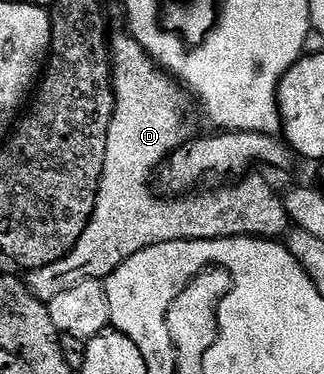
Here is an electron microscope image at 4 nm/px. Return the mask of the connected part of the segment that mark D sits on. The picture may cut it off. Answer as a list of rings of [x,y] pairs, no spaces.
[[[130,32],[122,33],[112,33],[109,38],[111,87],[115,90],[115,111],[111,117],[109,136],[105,144],[105,168],[99,181],[97,204],[93,208],[93,216],[89,224],[85,224],[81,238],[77,240],[77,244],[73,244],[69,253],[61,260],[40,270],[32,270],[26,275],[27,287],[42,302],[49,303],[53,300],[53,296],[61,296],[61,292],[69,292],[69,288],[82,282],[110,278],[117,268],[121,268],[121,264],[125,264],[125,260],[129,260],[129,256],[137,256],[137,252],[145,248],[170,242],[217,240],[218,238],[279,240],[289,230],[287,205],[283,202],[281,194],[269,188],[257,172],[240,177],[234,184],[220,185],[223,186],[220,190],[211,190],[208,194],[195,192],[190,196],[162,196],[163,198],[155,195],[156,187],[153,185],[153,179],[159,167],[189,138],[187,118],[183,115],[185,90],[155,59],[149,56],[149,52],[145,52],[145,48],[141,48],[139,41]]]

